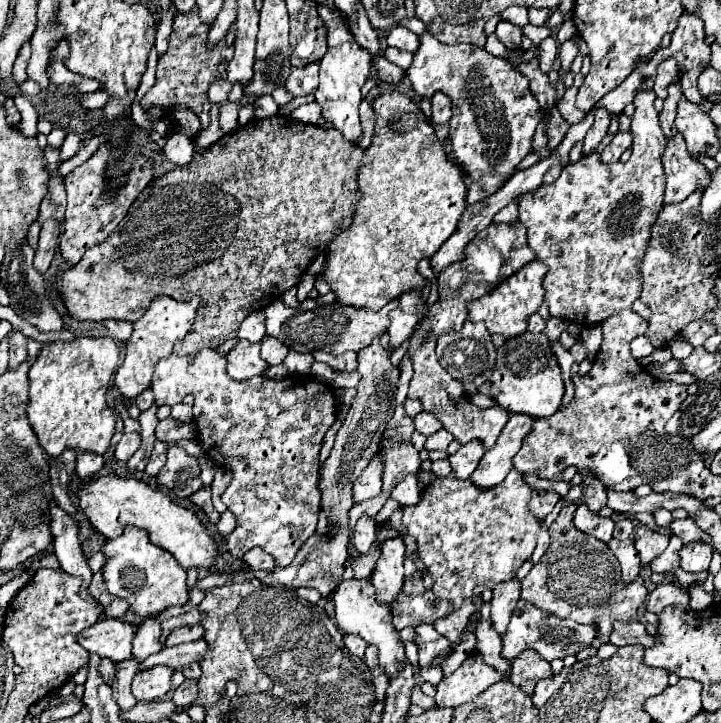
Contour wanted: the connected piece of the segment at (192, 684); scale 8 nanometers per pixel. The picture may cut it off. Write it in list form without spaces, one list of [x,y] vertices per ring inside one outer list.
[[[185,680],[179,688],[173,692],[173,704],[177,706],[191,706],[197,698],[197,680]]]

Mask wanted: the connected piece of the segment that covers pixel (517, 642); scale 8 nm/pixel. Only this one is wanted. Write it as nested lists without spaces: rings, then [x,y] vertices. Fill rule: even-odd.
[[[519,600],[517,608],[511,614],[509,628],[505,630],[505,636],[503,636],[503,650],[501,650],[501,654],[503,654],[503,658],[513,662],[513,658],[517,658],[523,650],[535,648],[535,652],[539,652],[543,656],[543,660],[551,662],[555,658],[565,658],[569,654],[577,654],[579,650],[591,646],[591,642],[595,638],[597,638],[595,626],[591,626],[591,624],[577,624],[575,620],[557,618],[555,614],[547,614],[545,610],[539,610],[531,602]]]

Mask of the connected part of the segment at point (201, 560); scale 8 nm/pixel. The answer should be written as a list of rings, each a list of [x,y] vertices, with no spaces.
[[[119,476],[93,478],[79,488],[79,506],[83,508],[93,528],[99,530],[105,538],[117,538],[123,534],[125,526],[137,526],[149,534],[155,546],[171,552],[183,568],[195,566],[197,570],[209,570],[215,564],[217,546],[199,518],[191,510],[173,504],[169,496],[149,488],[141,480]]]

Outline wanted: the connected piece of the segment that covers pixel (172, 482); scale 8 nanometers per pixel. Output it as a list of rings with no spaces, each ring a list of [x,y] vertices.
[[[169,444],[167,462],[157,474],[157,482],[169,488],[177,498],[187,498],[203,488],[199,472],[197,458],[189,456],[181,446]]]

